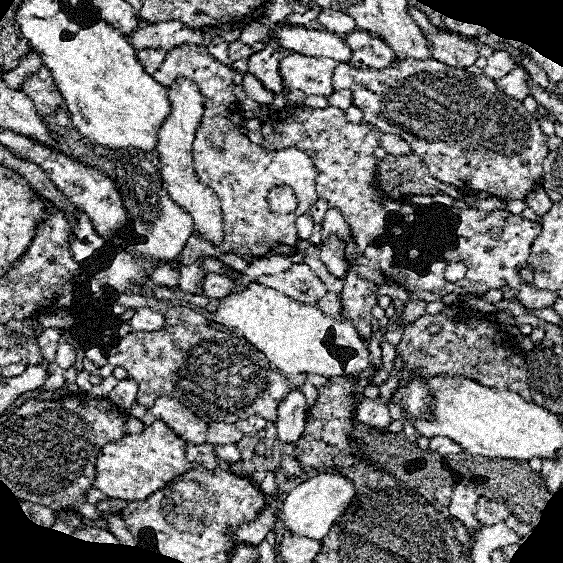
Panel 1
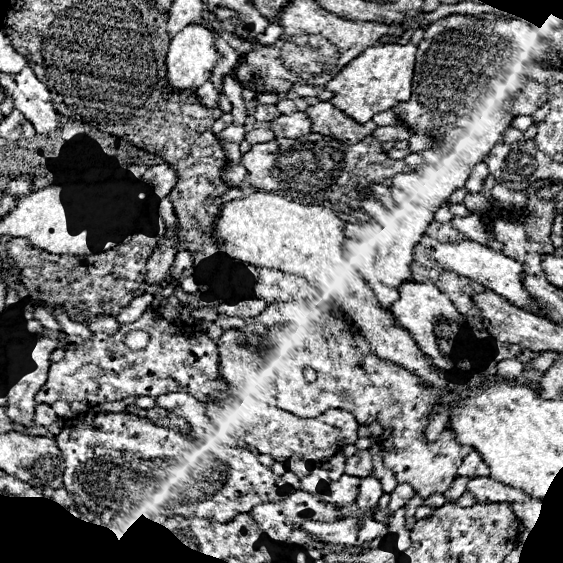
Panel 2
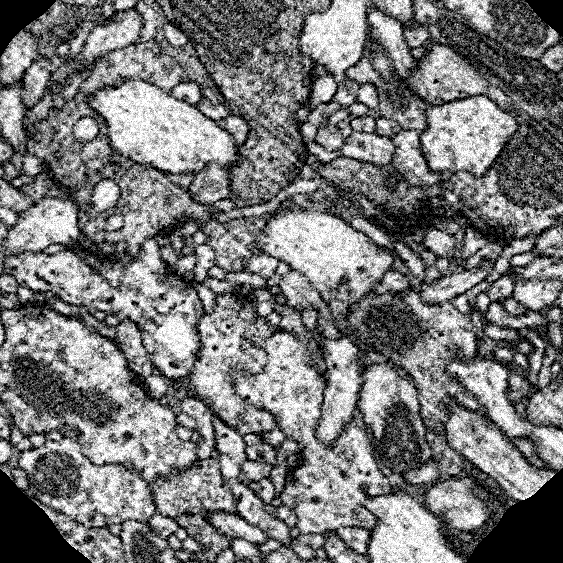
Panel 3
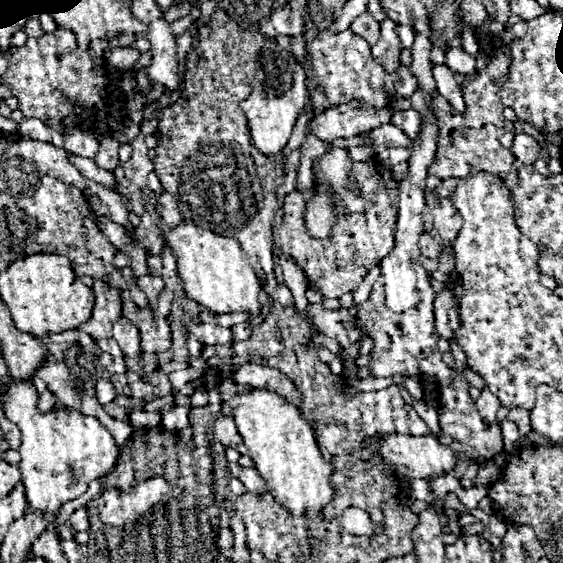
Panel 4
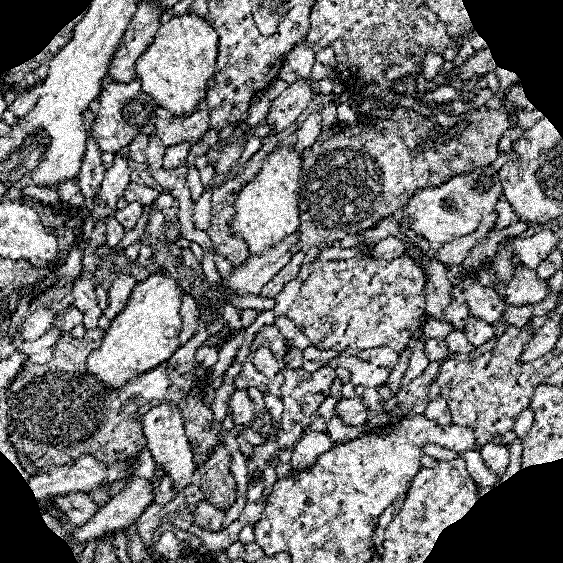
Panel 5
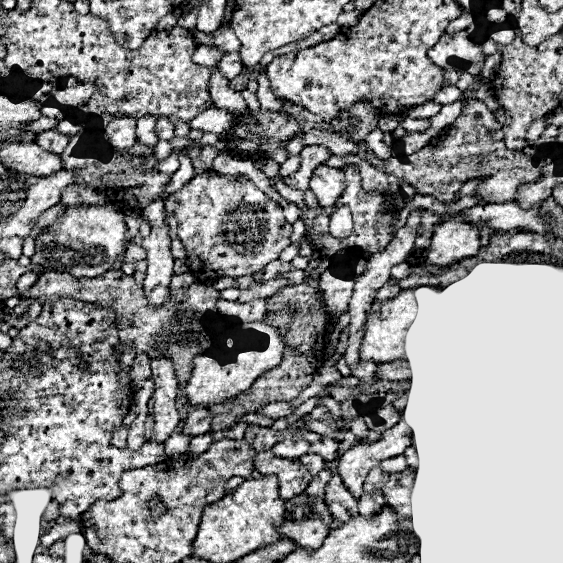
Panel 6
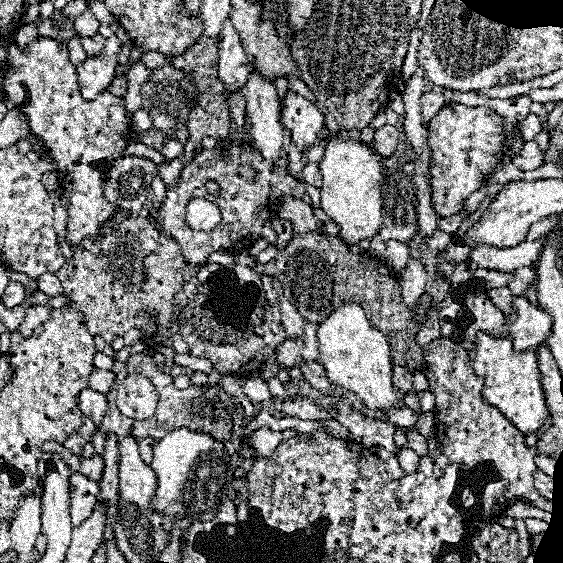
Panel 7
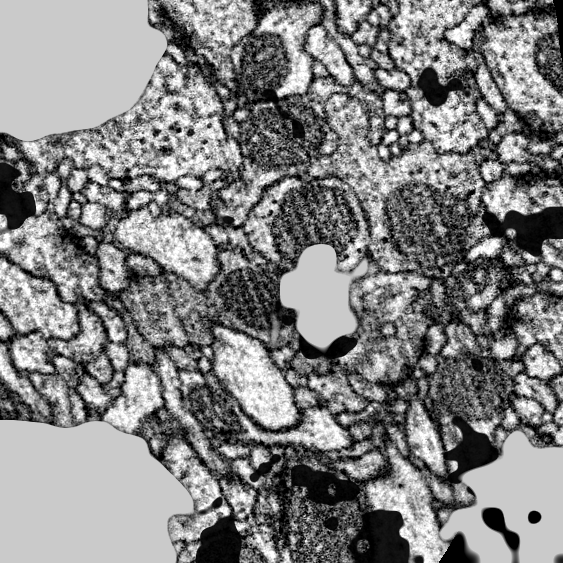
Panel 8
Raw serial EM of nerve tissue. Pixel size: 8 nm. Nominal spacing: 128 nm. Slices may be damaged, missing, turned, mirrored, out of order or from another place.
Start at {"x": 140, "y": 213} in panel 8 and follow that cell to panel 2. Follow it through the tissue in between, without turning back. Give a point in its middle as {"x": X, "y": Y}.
{"x": 260, "y": 227}

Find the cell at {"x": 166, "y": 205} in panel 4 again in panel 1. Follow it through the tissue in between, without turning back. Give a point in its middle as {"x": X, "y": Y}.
{"x": 216, "y": 287}

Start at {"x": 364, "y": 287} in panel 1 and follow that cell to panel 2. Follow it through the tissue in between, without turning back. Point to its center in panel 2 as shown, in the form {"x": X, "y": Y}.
{"x": 106, "y": 56}

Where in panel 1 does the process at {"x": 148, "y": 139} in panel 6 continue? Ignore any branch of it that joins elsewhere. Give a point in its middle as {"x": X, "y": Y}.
{"x": 263, "y": 66}

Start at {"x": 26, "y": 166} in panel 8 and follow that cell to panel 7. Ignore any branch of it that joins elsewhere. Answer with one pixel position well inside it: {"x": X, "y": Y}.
{"x": 473, "y": 431}

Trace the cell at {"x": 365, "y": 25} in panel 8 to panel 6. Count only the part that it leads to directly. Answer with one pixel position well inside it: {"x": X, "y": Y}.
{"x": 52, "y": 141}

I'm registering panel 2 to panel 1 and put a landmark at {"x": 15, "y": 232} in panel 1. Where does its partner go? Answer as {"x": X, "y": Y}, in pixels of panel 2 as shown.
{"x": 553, "y": 262}

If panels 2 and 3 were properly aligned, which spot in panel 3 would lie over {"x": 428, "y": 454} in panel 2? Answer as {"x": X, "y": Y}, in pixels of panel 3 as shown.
{"x": 325, "y": 496}

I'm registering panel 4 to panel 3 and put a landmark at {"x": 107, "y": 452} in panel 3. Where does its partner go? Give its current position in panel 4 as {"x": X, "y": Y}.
{"x": 522, "y": 237}

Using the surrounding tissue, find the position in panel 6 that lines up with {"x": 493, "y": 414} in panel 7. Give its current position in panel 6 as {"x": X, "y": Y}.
{"x": 197, "y": 516}

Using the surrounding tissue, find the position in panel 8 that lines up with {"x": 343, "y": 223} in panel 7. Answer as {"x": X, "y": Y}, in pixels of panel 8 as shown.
{"x": 256, "y": 363}

